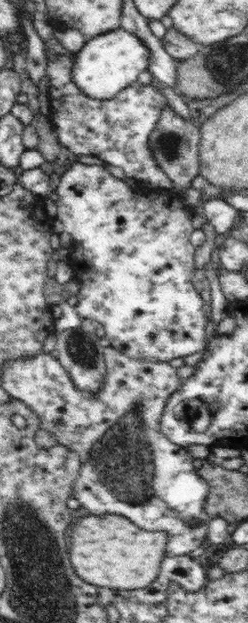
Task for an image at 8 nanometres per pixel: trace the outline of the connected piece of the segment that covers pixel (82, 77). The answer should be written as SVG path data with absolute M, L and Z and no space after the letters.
M115 28L113 31L88 38L76 53L73 80L91 99L113 99L119 91L137 82L137 77L148 69L150 50L134 32Z

